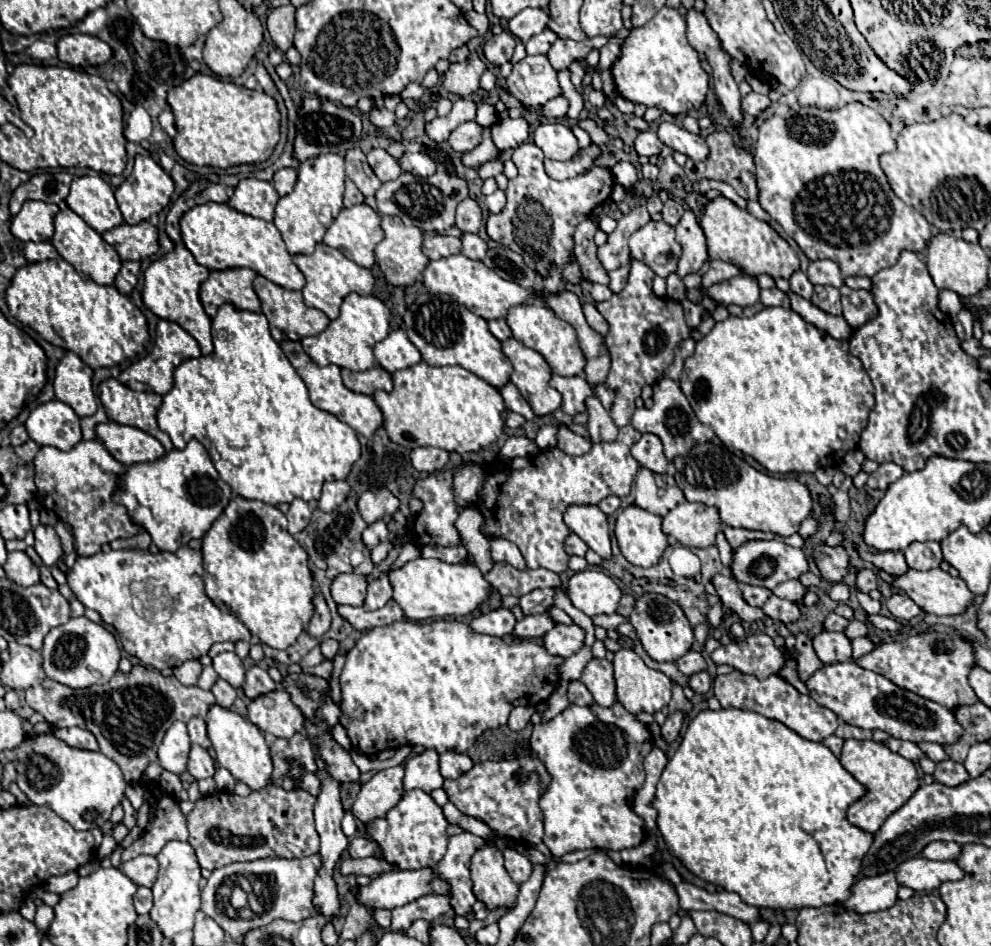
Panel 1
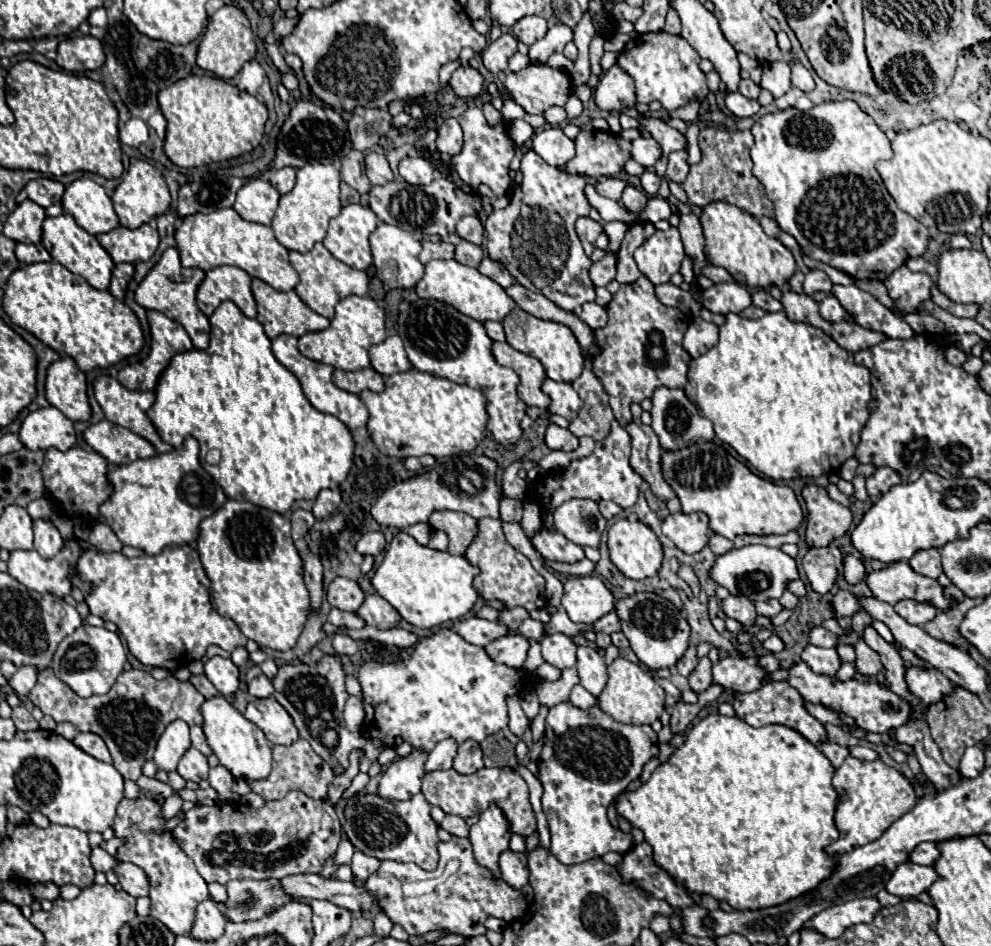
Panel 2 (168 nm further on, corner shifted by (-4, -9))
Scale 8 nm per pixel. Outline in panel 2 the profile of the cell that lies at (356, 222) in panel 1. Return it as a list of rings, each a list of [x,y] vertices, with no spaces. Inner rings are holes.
[[[360,204],[344,206],[342,212],[330,220],[324,246],[334,258],[356,270],[368,270],[372,264],[368,236],[376,230],[378,216]]]

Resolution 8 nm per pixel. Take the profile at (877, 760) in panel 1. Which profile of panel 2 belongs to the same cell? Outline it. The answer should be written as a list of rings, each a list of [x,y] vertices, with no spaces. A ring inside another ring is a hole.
[[[848,756],[844,764],[836,770],[832,784],[842,794],[834,818],[836,828],[840,832],[840,840],[832,842],[826,848],[828,854],[844,854],[878,840],[894,820],[910,812],[912,806],[918,802],[918,788],[900,770],[884,764],[880,758],[868,762]]]

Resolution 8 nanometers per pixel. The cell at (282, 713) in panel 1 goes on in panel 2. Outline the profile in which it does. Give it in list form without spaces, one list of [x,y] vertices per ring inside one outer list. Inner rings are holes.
[[[274,696],[248,702],[244,716],[264,732],[270,744],[290,746],[298,740],[298,728],[294,726],[292,716],[288,716]]]

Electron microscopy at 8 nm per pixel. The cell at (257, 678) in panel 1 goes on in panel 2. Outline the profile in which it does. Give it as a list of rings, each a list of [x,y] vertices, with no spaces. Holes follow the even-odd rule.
[[[260,674],[260,676],[256,676],[256,678],[248,684],[248,692],[250,692],[250,696],[254,696],[254,698],[268,698],[268,696],[274,694],[274,686],[272,686],[272,682],[270,682],[264,674]]]

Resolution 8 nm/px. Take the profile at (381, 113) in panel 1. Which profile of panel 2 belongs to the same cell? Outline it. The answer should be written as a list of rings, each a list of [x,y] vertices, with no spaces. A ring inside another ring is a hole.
[[[362,108],[354,112],[352,120],[348,122],[348,128],[354,148],[368,150],[392,128],[392,116],[388,110]]]

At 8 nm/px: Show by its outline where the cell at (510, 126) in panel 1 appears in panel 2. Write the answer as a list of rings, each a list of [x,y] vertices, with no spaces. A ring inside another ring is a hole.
[[[514,120],[510,126],[508,126],[508,134],[510,134],[510,140],[514,142],[516,148],[528,144],[534,136],[534,130],[530,124],[526,124],[524,120]]]

